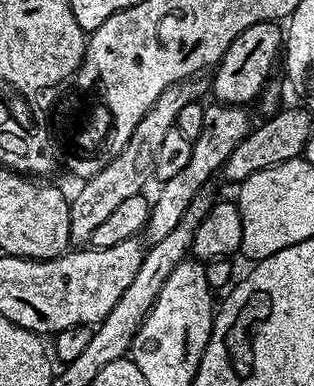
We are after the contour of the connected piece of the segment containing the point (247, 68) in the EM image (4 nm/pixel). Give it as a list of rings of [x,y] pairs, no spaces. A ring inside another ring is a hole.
[[[263,20],[254,26],[246,26],[226,50],[220,63],[215,65],[210,76],[210,92],[221,104],[251,105],[269,83],[272,67],[277,67],[286,43],[285,33],[279,23]],[[216,95],[216,96],[215,96]]]

